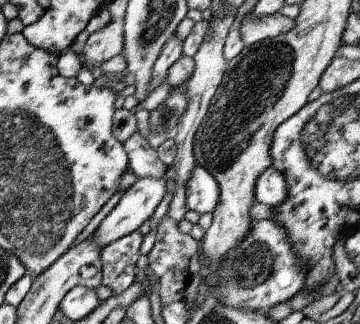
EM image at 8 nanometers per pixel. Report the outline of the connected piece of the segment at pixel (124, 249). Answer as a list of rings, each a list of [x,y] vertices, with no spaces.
[[[140,230],[131,232],[101,250],[101,285],[111,288],[113,293],[121,293],[135,282],[136,264],[144,237]]]

